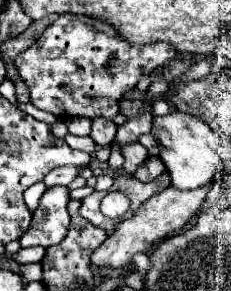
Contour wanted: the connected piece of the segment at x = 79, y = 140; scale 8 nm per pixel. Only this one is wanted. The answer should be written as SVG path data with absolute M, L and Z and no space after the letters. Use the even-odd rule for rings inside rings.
M66 135L66 143L68 143L72 149L80 149L80 151L86 151L86 153L94 153L94 151L98 149L90 137L74 137L74 135Z

